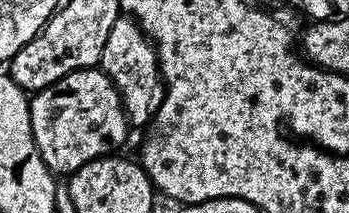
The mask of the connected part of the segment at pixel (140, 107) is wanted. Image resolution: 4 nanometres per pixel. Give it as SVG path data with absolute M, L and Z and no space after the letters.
M120 17L116 25L112 25L112 33L108 33L108 41L104 41L100 70L114 82L116 89L122 94L122 108L127 124L131 128L145 128L160 109L164 84L162 73L158 69L157 50L133 19Z

